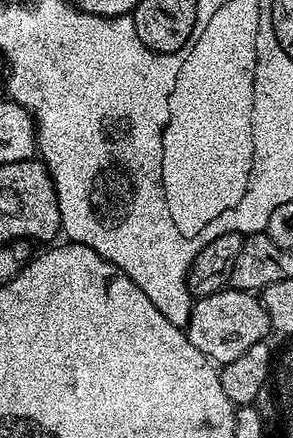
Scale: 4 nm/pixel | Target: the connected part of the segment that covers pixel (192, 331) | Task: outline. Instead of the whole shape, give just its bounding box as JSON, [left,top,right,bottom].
[186,288,269,364]

